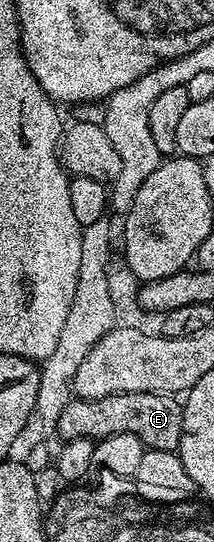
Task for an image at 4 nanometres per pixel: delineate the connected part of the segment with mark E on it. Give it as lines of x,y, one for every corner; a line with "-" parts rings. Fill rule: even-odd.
125,392
97,400
75,398
65,412
61,412
61,420
54,429
59,431
59,437
63,440
98,440
129,432
141,439
146,449
178,451
183,435
183,402
174,394
153,392

